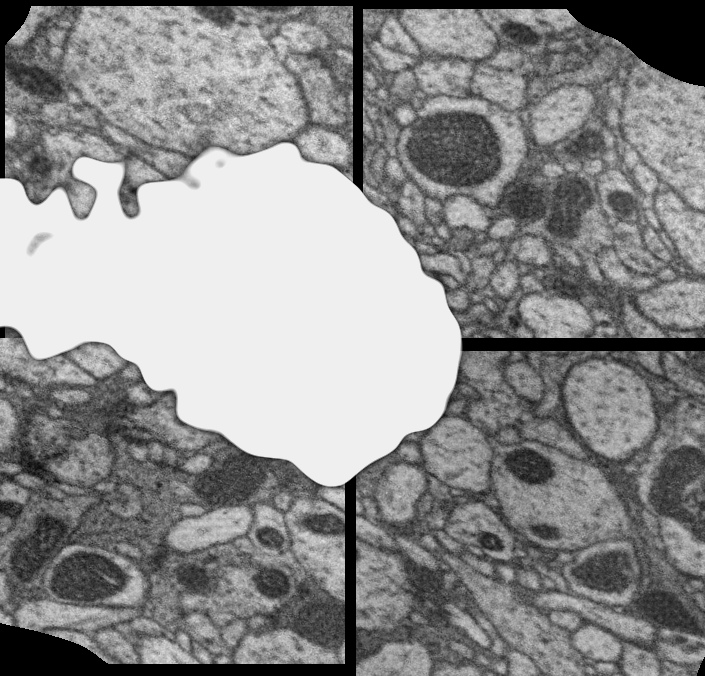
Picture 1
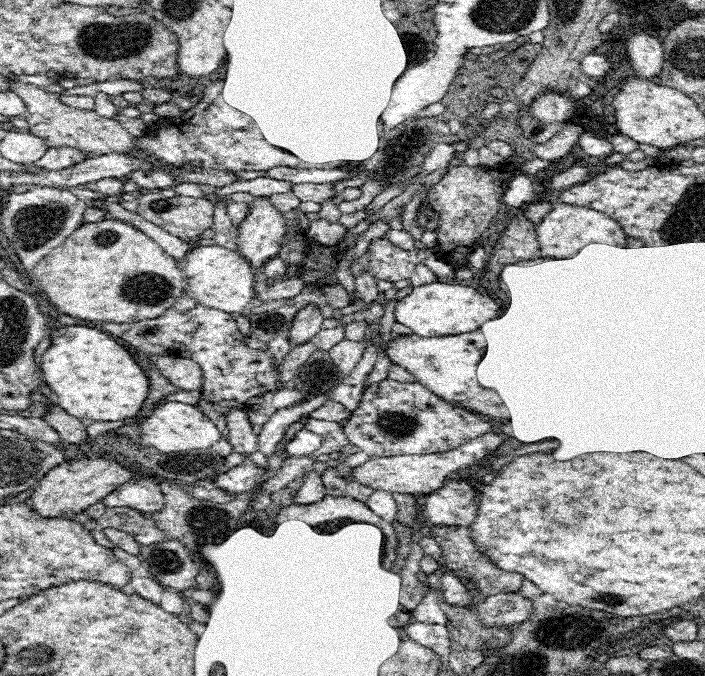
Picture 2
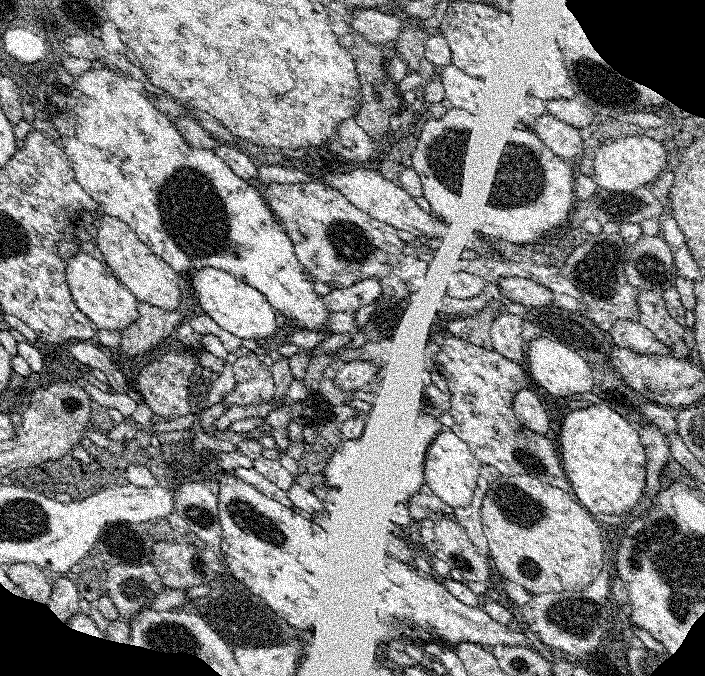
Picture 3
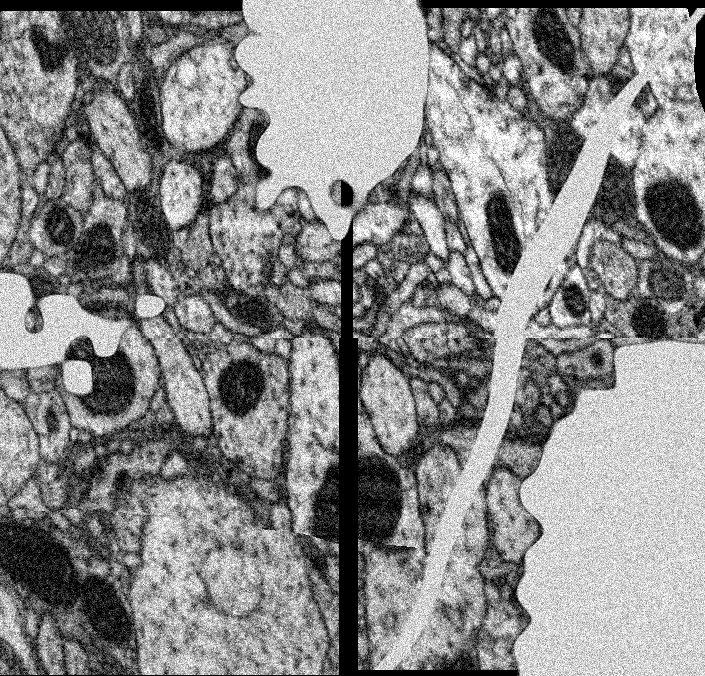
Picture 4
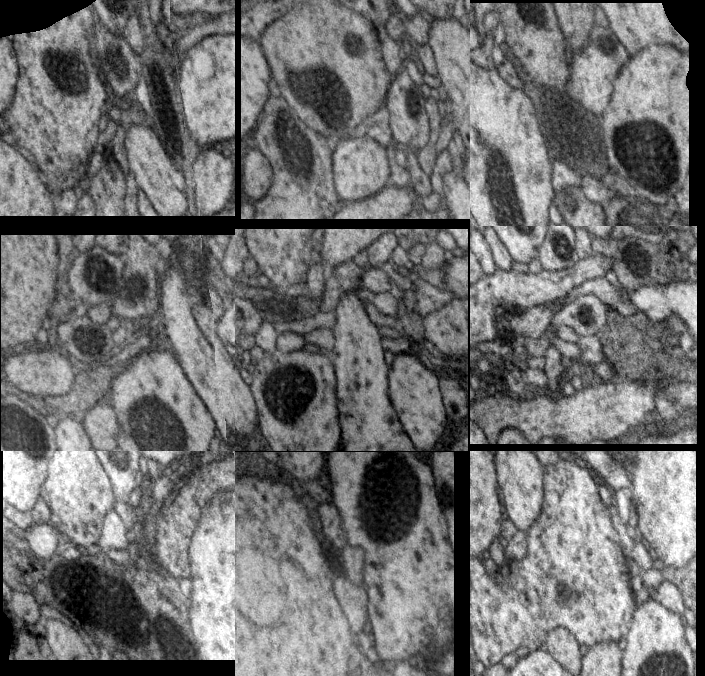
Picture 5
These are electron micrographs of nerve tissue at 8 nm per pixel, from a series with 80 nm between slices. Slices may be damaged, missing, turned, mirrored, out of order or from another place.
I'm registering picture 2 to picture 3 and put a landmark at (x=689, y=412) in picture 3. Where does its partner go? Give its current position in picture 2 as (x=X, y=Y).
(x=47, y=463)

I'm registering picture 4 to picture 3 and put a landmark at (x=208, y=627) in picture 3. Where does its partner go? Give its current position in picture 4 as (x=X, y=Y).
(x=633, y=203)

